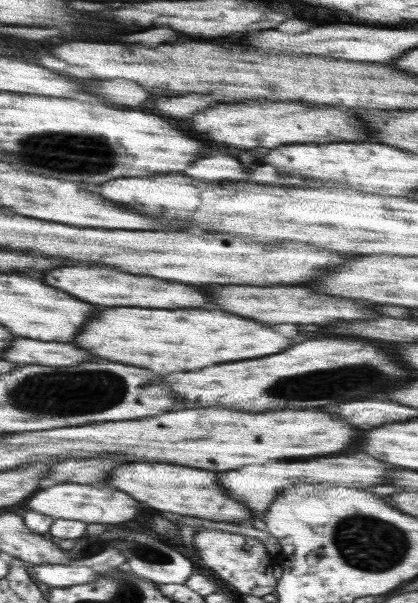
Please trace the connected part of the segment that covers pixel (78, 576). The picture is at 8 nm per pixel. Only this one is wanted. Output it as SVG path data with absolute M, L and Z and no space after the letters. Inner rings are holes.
M32 564L27 573L33 581L37 580L51 587L71 587L97 579L97 572L87 566Z

